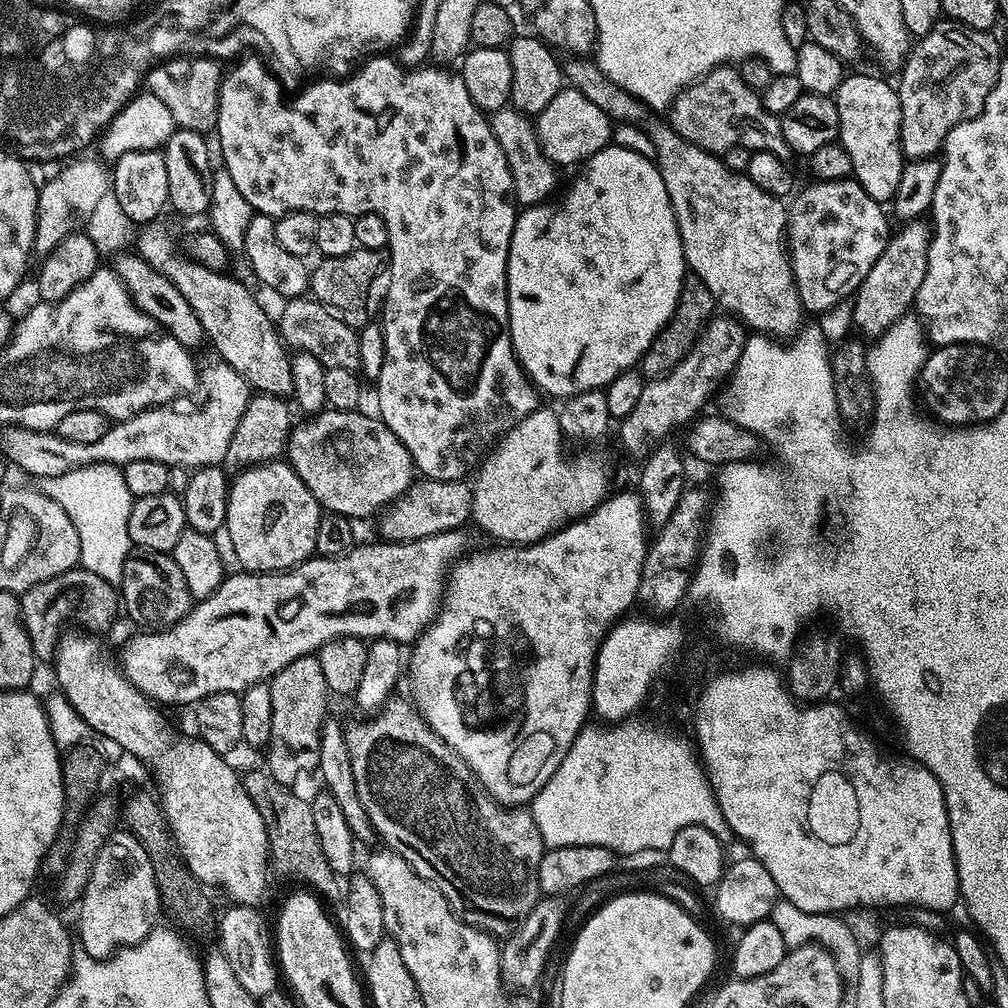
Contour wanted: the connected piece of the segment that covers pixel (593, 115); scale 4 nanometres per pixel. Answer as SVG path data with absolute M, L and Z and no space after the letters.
M565 86L560 93L542 110L534 120L536 137L551 164L563 166L563 164L576 164L588 160L594 154L598 154L603 148L609 147L614 136L614 124L609 120L586 94L579 92L577 88Z

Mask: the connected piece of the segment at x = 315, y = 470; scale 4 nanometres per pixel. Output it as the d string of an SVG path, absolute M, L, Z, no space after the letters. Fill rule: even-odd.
M325 410L313 415L309 424L297 423L293 427L290 437L292 469L298 474L298 478L302 478L302 482L314 494L325 513L349 518L372 516L379 508L387 509L393 502L399 501L414 483L414 465L406 446L398 442L398 438L384 425L383 420L372 416L367 416L364 410Z

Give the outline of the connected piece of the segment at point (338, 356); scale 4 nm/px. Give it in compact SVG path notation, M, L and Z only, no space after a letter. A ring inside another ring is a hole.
M292 298L287 301L288 304L280 312L280 320L278 316L278 331L280 339L293 353L305 352L314 358L318 358L318 362L322 362L325 368L341 368L342 370L350 370L356 372L360 367L360 355L358 354L358 342L360 341L359 331L350 326L346 326L346 322L342 322L342 318L332 312L324 304L319 304L315 298Z

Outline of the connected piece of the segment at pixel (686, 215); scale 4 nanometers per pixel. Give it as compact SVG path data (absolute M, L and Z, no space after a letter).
M664 126L652 136L652 144L655 146L656 154L654 163L660 169L662 174L662 182L666 182L666 194L672 203L674 210L674 218L678 226L678 234L682 238L682 250L684 251L685 265L691 270L693 275L702 278L702 282L706 283L706 288L714 295L717 305L733 317L740 320L745 327L758 334L767 334L780 340L788 340L795 337L803 327L802 318L804 311L801 306L801 296L798 294L797 282L793 276L792 257L790 255L790 244L786 239L788 236L788 213L785 201L779 196L771 196L766 194L766 190L758 190L758 186L754 186L754 182L750 182L750 178L743 172L735 172L724 165L723 159L719 155L702 150L698 146L694 146L690 142L686 142L686 138L682 138L670 126Z

